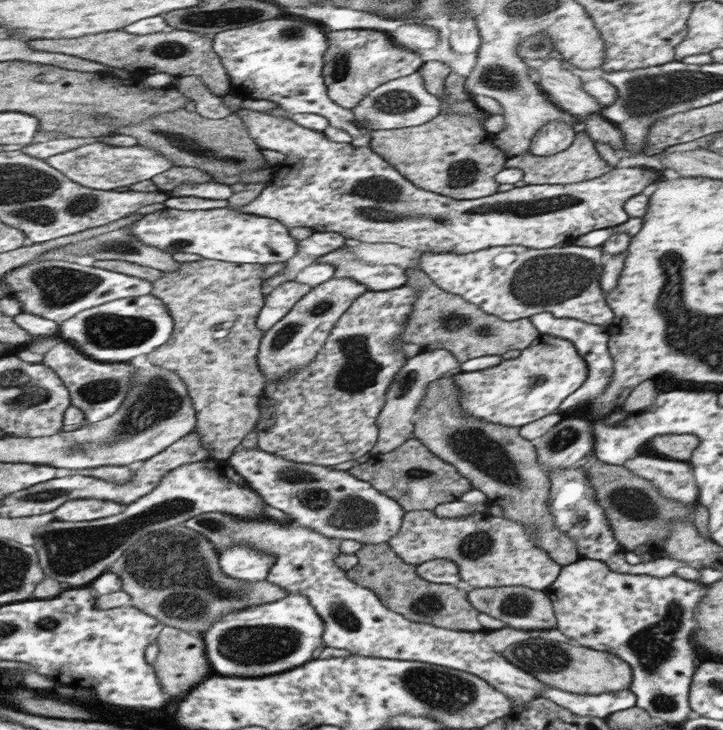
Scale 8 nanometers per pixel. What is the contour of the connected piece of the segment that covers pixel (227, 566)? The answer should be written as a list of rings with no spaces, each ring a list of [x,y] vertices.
[[[235,545],[219,555],[220,568],[223,569],[224,574],[244,582],[265,580],[272,563],[276,561],[274,556],[268,556],[260,550],[254,550],[245,545]]]

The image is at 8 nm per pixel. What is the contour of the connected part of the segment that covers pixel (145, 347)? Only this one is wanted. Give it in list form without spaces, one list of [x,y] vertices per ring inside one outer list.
[[[154,294],[139,298],[121,299],[102,307],[80,313],[62,323],[62,337],[80,348],[94,360],[130,362],[138,356],[150,355],[164,347],[175,336],[175,316]]]

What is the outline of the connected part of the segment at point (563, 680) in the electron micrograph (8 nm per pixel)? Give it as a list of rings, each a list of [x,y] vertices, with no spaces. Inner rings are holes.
[[[529,638],[514,646],[516,648],[508,646],[506,650],[503,650],[508,661],[512,660],[512,664],[520,664],[524,672],[531,673],[542,684],[574,694],[600,695],[629,690],[634,679],[634,670],[631,665],[610,652],[542,638],[534,638],[534,640]]]

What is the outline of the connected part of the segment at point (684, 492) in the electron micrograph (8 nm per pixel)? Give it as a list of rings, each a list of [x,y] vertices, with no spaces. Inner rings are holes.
[[[639,454],[634,459],[628,459],[623,465],[636,471],[636,475],[652,481],[654,487],[666,499],[695,504],[699,498],[699,484],[696,483],[692,464],[686,462]]]

